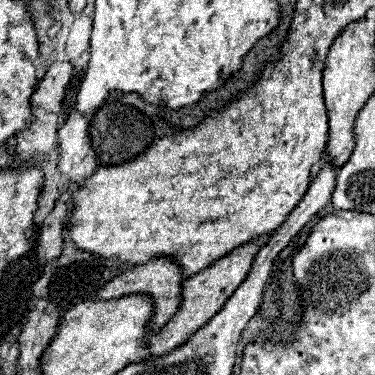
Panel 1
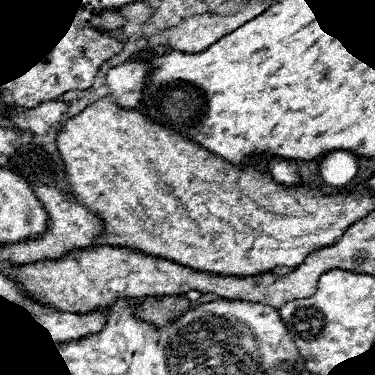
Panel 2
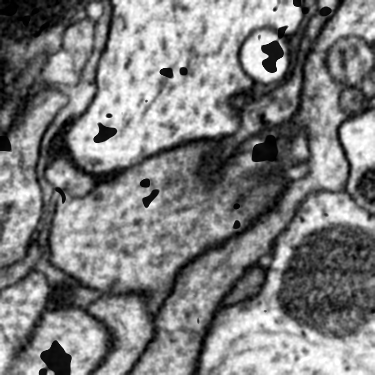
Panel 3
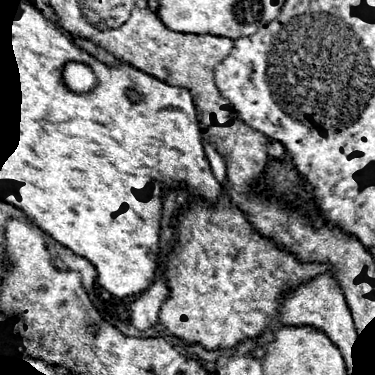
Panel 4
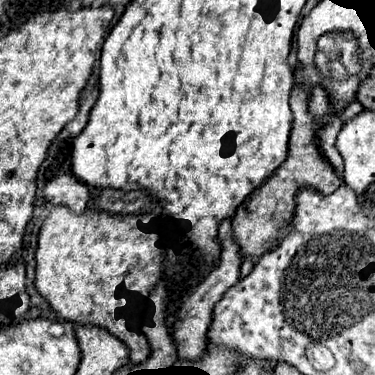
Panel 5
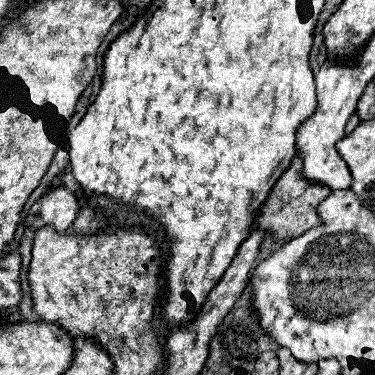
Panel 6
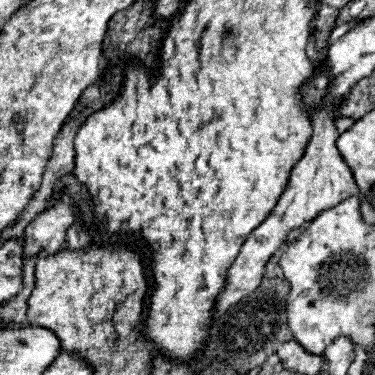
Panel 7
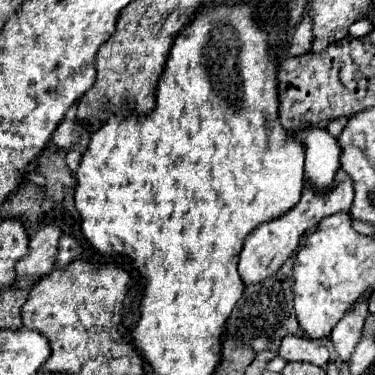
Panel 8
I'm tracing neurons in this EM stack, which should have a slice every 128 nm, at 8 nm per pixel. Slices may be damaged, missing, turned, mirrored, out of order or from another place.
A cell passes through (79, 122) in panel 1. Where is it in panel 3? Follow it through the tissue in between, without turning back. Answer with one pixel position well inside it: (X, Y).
(63, 174)

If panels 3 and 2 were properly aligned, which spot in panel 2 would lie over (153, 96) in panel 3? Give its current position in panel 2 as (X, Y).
(234, 102)

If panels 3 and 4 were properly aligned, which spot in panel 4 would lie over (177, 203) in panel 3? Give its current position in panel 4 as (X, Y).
(196, 203)

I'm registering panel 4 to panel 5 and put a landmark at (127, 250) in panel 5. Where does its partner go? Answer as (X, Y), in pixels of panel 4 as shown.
(230, 264)

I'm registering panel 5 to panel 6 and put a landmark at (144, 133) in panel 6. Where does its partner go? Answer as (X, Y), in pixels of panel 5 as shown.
(158, 141)

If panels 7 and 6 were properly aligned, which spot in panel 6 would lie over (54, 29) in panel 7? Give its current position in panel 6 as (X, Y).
(56, 29)

